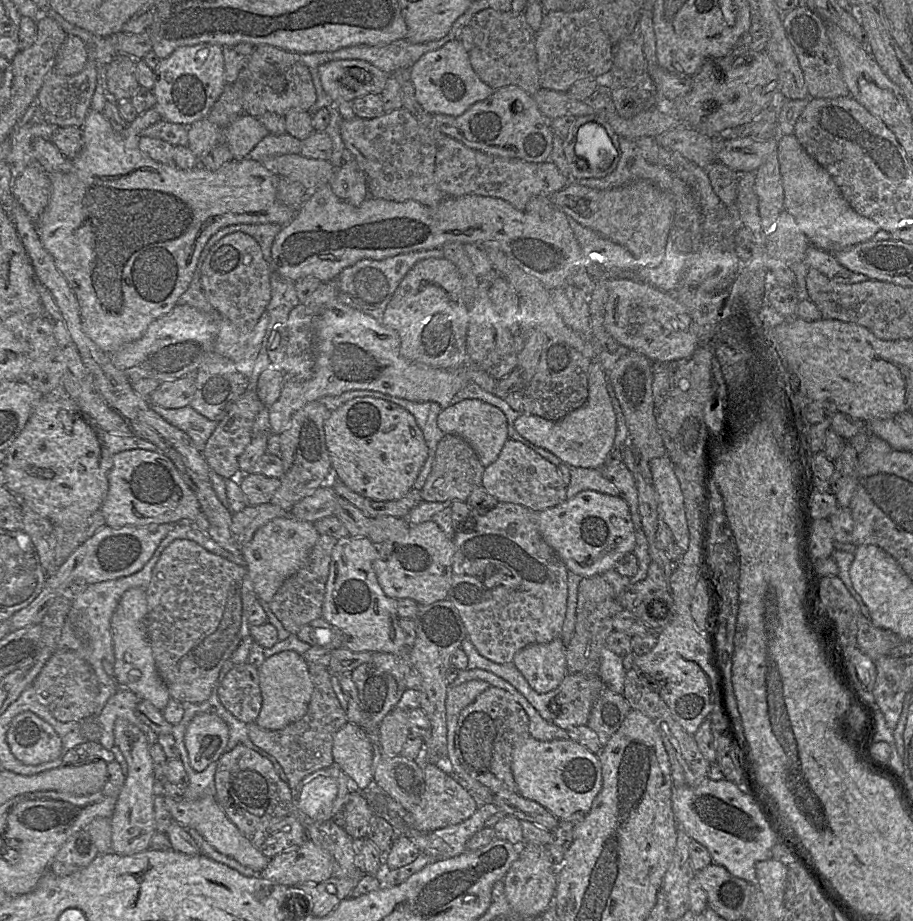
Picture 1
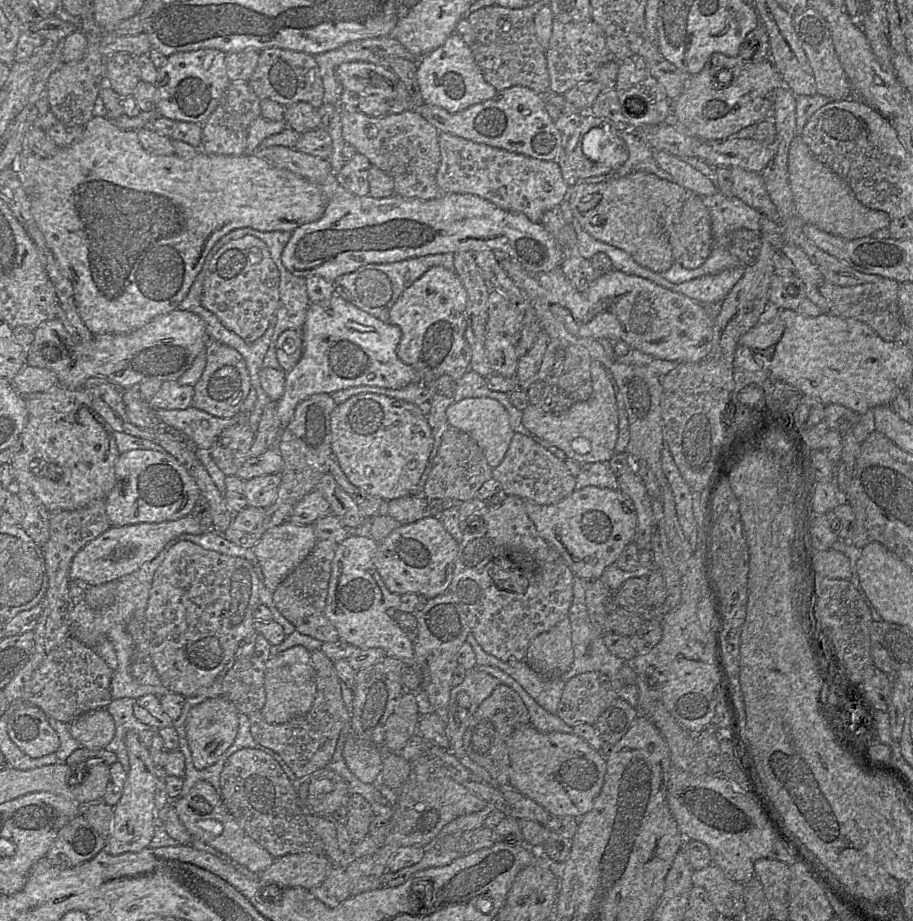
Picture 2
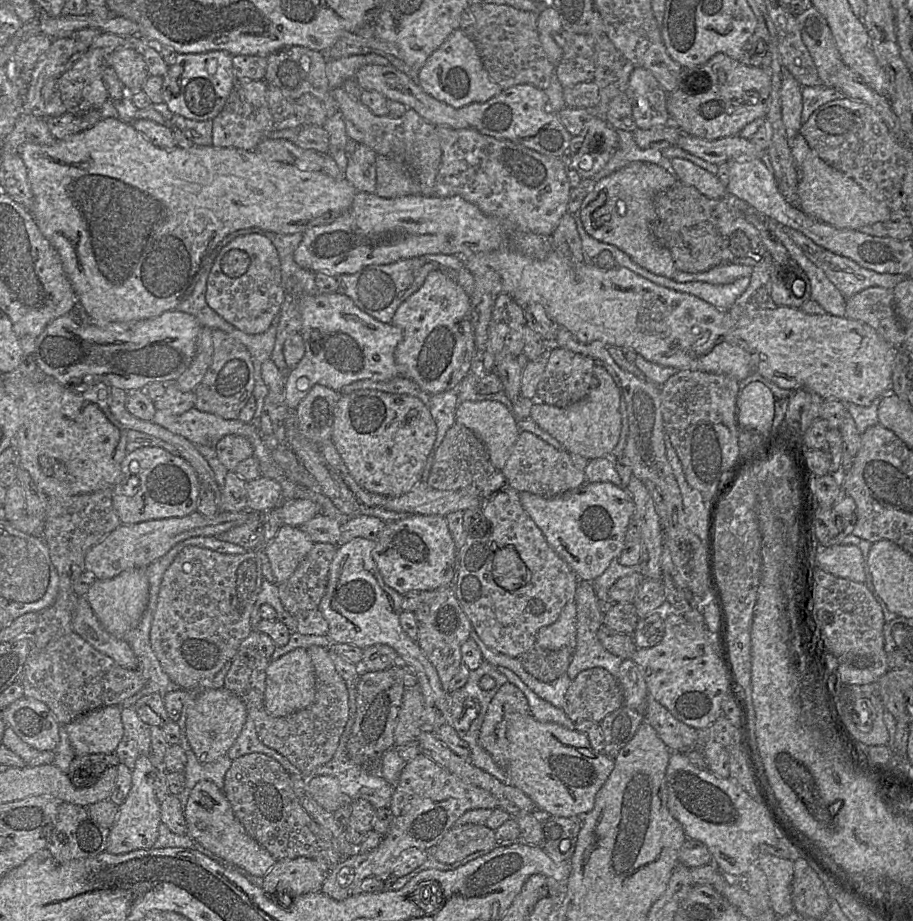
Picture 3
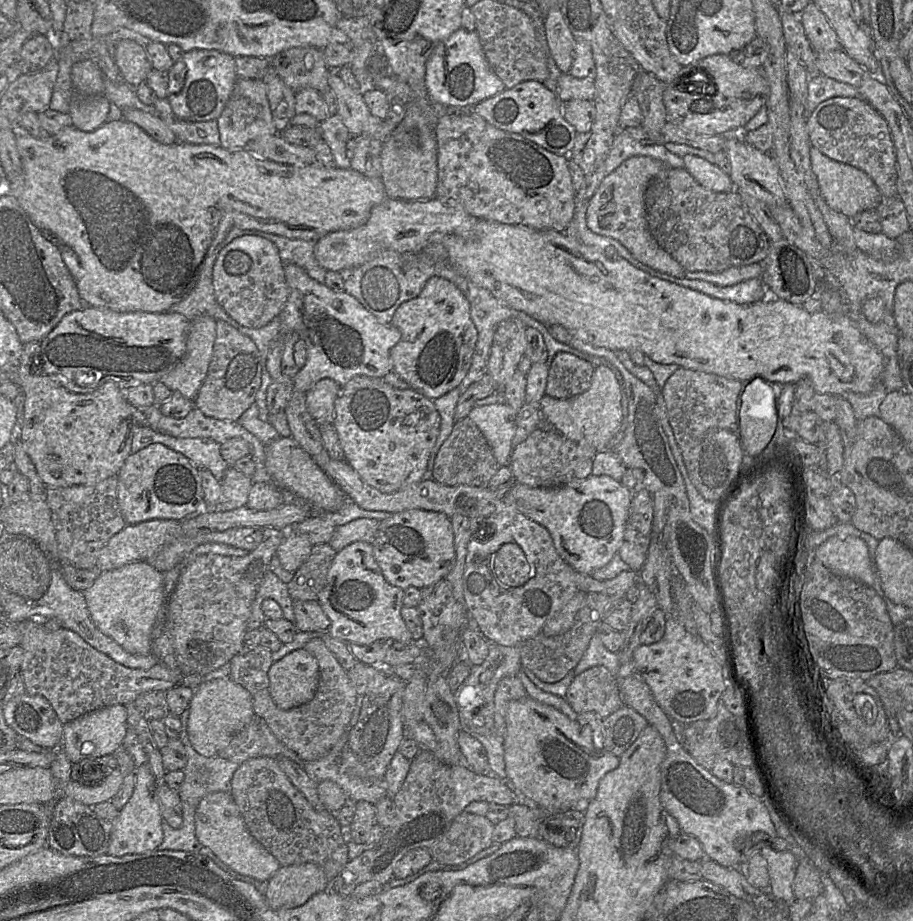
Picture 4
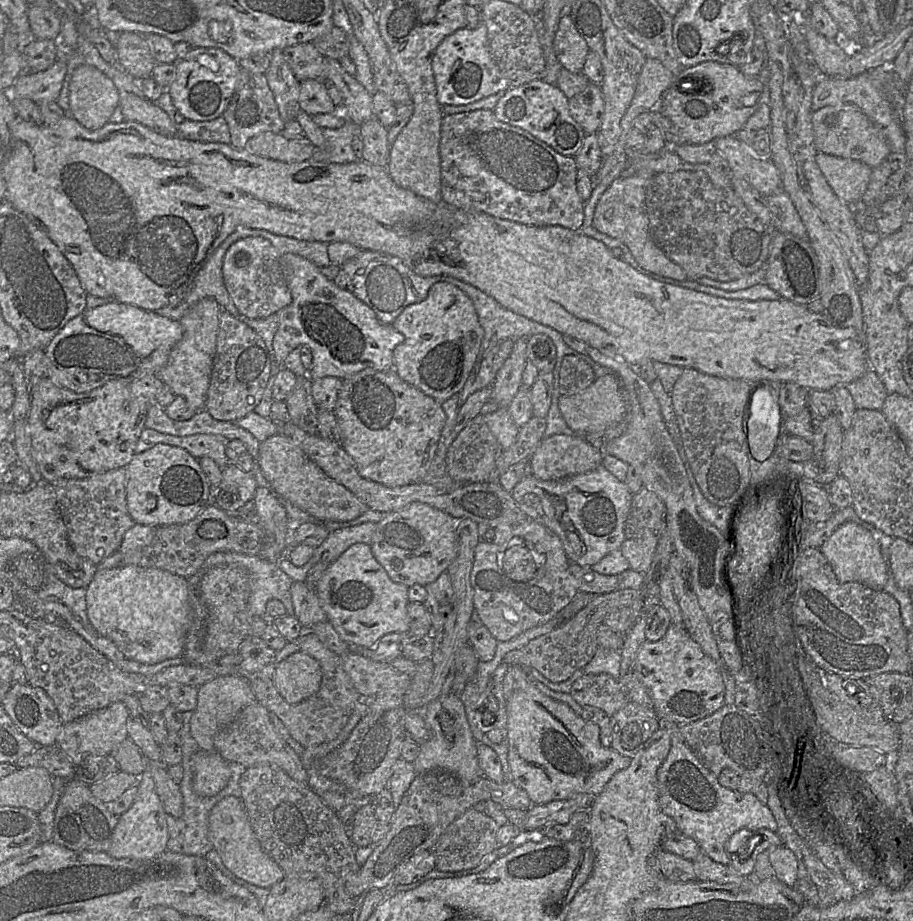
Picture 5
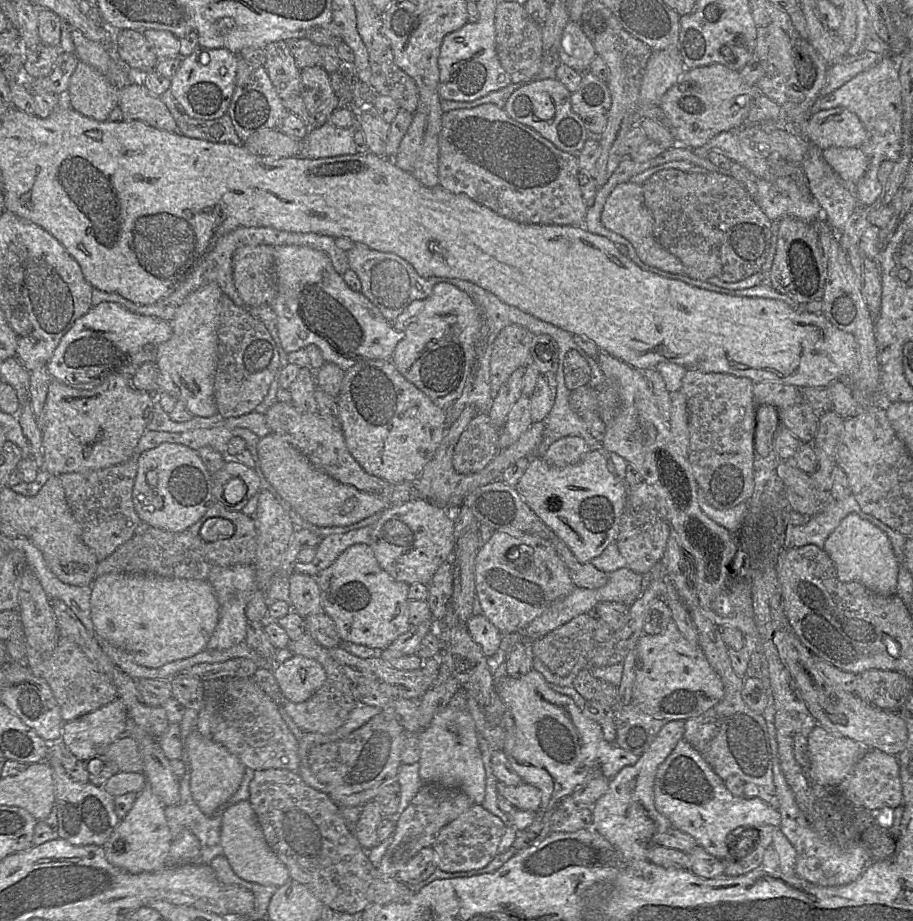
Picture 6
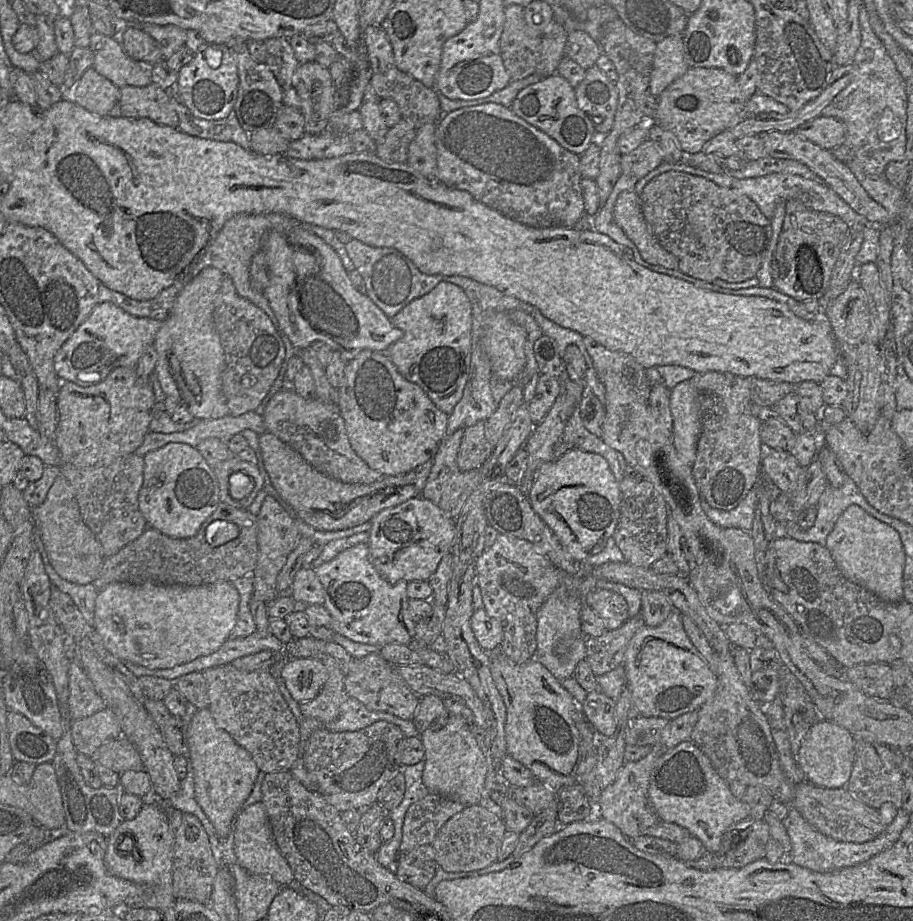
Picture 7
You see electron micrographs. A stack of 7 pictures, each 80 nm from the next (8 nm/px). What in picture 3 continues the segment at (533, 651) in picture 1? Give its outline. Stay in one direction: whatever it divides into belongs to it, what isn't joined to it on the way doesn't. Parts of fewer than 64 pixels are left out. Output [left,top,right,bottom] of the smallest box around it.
[535,601,576,650]

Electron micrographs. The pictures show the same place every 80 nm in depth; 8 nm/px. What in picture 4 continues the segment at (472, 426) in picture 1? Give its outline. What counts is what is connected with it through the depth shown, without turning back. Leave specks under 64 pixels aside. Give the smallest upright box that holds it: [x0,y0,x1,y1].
[468,404,516,467]

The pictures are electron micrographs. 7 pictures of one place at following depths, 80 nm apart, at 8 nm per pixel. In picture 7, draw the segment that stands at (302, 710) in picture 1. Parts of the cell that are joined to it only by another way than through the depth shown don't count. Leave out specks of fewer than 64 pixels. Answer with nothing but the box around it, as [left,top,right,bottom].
[281,658,328,704]

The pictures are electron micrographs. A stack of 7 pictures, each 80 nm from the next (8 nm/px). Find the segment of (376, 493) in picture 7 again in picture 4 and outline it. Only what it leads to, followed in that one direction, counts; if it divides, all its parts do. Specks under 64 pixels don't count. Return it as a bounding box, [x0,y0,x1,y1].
[265,436,348,512]

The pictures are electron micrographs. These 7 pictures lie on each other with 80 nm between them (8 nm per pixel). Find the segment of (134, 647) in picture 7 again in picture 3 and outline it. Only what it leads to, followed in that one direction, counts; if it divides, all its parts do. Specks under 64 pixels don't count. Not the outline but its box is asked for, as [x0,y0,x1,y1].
[85,568,149,639]

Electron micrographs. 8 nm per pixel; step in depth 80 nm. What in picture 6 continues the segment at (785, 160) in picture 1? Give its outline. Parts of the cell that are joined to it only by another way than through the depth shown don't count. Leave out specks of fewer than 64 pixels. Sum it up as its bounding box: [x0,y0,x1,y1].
[822,147,869,184]

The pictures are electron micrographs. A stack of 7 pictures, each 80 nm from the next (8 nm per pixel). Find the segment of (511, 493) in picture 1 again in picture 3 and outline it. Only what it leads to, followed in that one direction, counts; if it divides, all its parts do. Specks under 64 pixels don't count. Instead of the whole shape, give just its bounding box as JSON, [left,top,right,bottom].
[501,431,585,498]

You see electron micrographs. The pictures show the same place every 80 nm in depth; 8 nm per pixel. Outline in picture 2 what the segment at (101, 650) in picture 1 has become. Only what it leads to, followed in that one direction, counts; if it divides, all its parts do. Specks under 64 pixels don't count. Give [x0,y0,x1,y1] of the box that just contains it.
[70,551,168,700]

